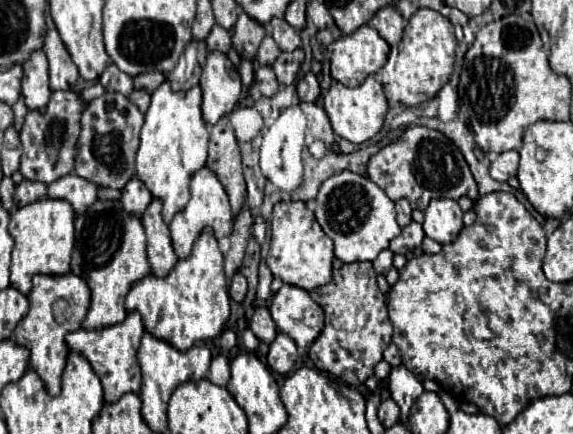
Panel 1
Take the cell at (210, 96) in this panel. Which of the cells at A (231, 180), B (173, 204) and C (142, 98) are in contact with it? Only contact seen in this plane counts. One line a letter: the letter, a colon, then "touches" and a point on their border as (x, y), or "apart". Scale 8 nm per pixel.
A: touches (219, 119)
B: touches (201, 106)
C: apart

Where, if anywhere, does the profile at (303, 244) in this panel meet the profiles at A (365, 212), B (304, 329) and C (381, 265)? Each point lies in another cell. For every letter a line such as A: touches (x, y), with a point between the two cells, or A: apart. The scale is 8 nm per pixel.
A: touches (324, 231)
B: touches (297, 286)
C: apart

